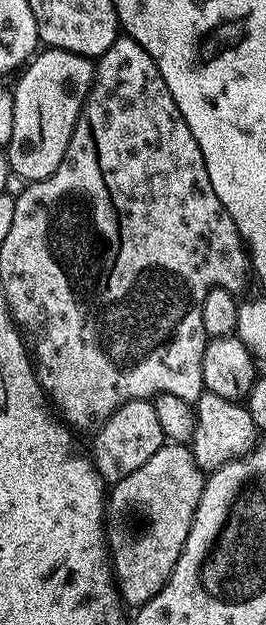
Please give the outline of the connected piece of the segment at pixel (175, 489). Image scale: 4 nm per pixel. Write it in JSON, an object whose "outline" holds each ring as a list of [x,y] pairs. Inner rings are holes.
{"outline":[[[168,441],[158,449],[158,453],[154,453],[154,457],[150,457],[150,461],[146,461],[146,465],[138,465],[134,473],[122,477],[111,488],[106,499],[106,538],[110,544],[117,586],[123,602],[129,608],[139,609],[150,602],[160,592],[162,585],[166,585],[170,573],[174,573],[174,565],[178,565],[186,537],[190,537],[190,525],[202,497],[205,478],[205,472],[194,461],[191,446]]]}

